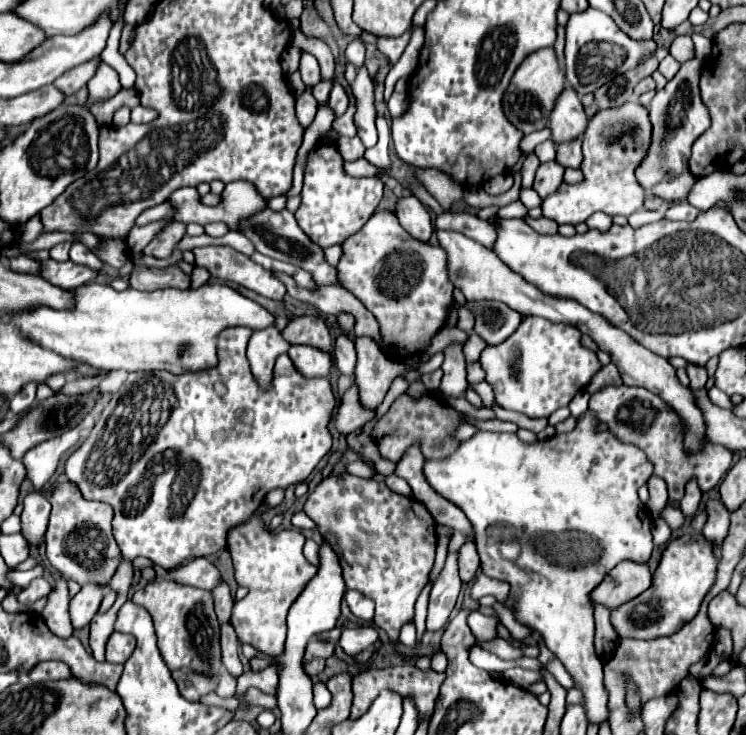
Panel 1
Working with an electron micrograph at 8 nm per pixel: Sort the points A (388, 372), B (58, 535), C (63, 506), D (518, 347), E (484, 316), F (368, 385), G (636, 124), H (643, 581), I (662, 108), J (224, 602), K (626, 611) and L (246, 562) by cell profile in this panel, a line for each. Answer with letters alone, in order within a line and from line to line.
A F
B C
D
E
G
H
I
J
K
L

